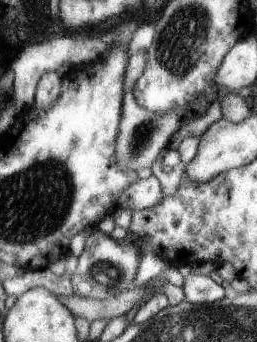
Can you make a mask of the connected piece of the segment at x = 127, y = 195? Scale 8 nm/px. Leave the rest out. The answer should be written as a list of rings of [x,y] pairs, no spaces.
[[[152,174],[149,178],[138,178],[130,186],[126,186],[118,198],[118,209],[138,211],[156,206],[162,200],[162,186],[158,178]]]

